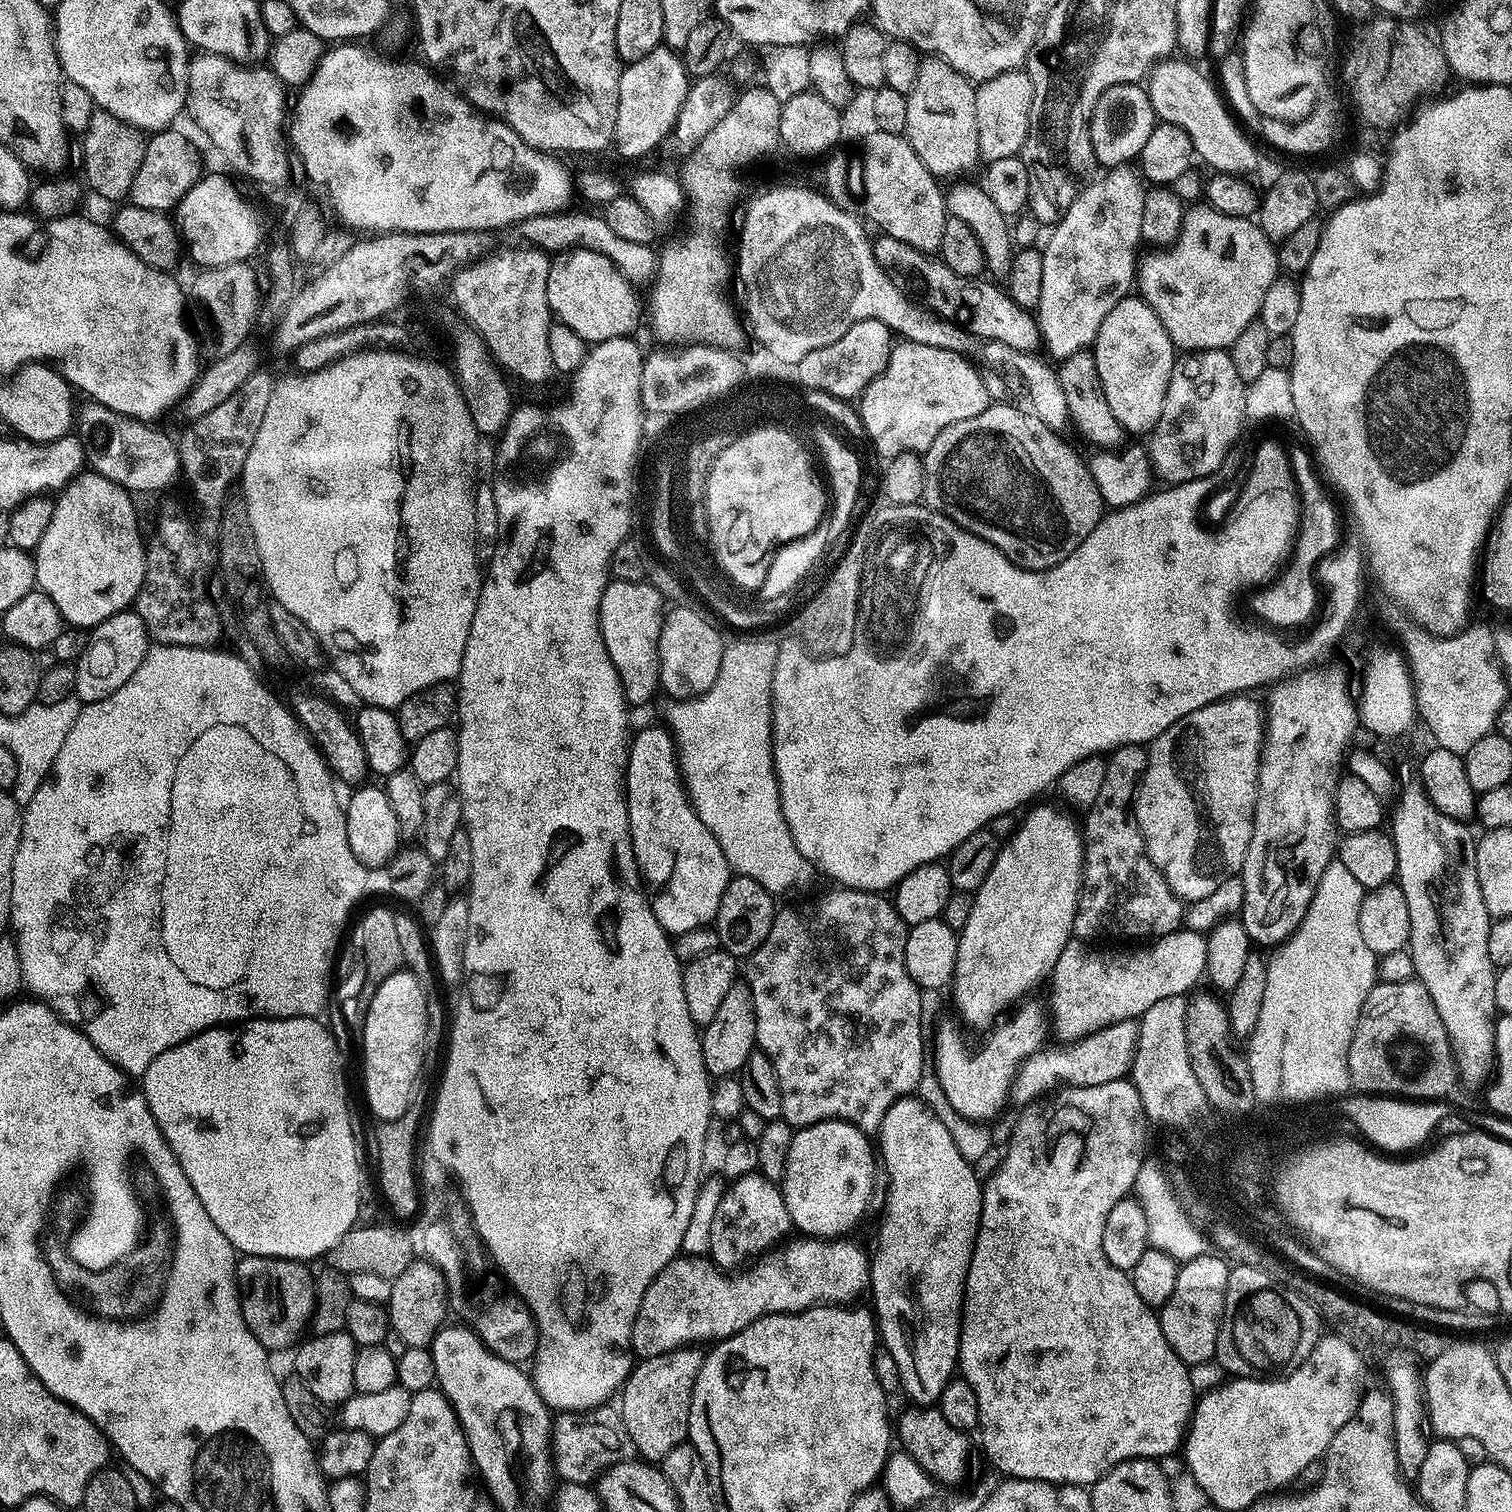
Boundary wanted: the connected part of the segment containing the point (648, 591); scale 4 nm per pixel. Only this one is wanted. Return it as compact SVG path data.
M613 579L604 588L600 603L600 629L606 642L606 654L618 670L624 698L629 705L648 704L660 687L660 655L658 642L662 634L666 604L651 583L626 582Z

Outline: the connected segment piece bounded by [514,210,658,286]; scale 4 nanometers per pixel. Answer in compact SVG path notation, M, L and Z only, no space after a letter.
M565 210L556 212L550 216L535 216L526 218L515 225L514 232L521 236L521 241L527 245L540 249L541 252L555 254L567 252L569 248L585 248L594 250L614 262L614 266L634 286L647 285L656 275L658 252L651 244L642 242L629 242L619 234L614 234L610 226L604 220L603 215L592 212L572 212Z

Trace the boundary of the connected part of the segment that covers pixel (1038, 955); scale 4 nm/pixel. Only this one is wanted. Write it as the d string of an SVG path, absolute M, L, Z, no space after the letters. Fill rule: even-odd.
M1031 808L1027 809L1028 817L1017 827L1016 835L997 851L990 874L986 874L982 886L972 897L970 918L958 933L958 958L950 985L950 1000L956 1003L961 1018L972 1028L991 1029L1011 1004L1019 1005L1027 992L1034 991L1043 980L1045 983L1062 950L1074 936L1072 927L1084 875L1081 829L1070 817L1052 808Z

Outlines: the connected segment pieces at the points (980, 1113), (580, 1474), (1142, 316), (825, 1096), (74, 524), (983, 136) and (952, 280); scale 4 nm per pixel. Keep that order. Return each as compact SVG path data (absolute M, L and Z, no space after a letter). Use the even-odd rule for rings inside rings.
M1023 1008L1019 1009L1021 1012L1009 1024L1001 1023L991 1033L993 1036L985 1042L984 1049L973 1056L968 1056L967 1050L964 1049L964 1040L960 1036L941 1035L935 1041L936 1072L942 1088L955 1110L969 1120L991 1122L990 1120L994 1119L1009 1101L1008 1091L1012 1088L1012 1077L1015 1076L1017 1068L1028 1057L1045 1047L1045 1013L1043 1016L1042 1013L1036 1012L1032 1016L1030 1009Z
M601 1406L587 1412L560 1412L552 1421L550 1455L555 1475L561 1481L591 1485L613 1464L633 1459L634 1449L619 1411L612 1406Z
M1129 294L1102 318L1102 326L1094 345L1098 378L1102 378L1102 390L1106 390L1106 402L1114 410L1114 418L1124 427L1125 433L1151 433L1152 427L1162 418L1162 402L1166 402L1166 386L1170 386L1170 374L1178 359L1178 349L1166 334L1158 314L1139 295Z
M843 886L833 887L833 892L824 892L821 896L816 896L813 900L804 900L801 904L792 904L789 908L781 907L777 911L774 922L770 926L770 934L766 934L766 942L762 942L762 946L758 946L758 950L754 950L751 956L747 957L748 976L746 983L750 986L752 997L754 998L754 1014L756 1015L756 1048L760 1049L768 1056L770 1062L773 1063L774 1070L777 1074L778 1086L781 1088L782 1110L781 1117L787 1124L792 1125L793 1129L804 1128L808 1124L817 1124L823 1120L845 1120L854 1126L858 1126L862 1131L869 1134L879 1133L882 1126L882 1118L886 1118L886 1110L890 1110L890 1106L894 1106L894 1102L904 1099L905 1096L911 1096L917 1091L919 1080L923 1074L923 1038L921 1027L921 991L922 989L916 985L914 978L910 978L910 974L906 970L904 963L906 962L906 938L908 937L909 925L904 923L904 919L898 914L895 903L887 895L879 892L863 892L857 888L846 888Z
M91 470L81 471L66 487L59 489L57 496L60 497L55 497L54 514L50 518L50 526L46 526L46 534L42 534L42 542L38 542L38 546L34 549L36 583L39 591L46 593L54 602L54 606L58 606L65 625L91 630L95 628L96 625L101 624L106 618L110 618L114 614L133 607L136 595L140 593L140 587L144 581L144 575L146 574L146 562L144 561L146 540L143 535L140 537L140 524L136 521L136 508L132 505L133 497L125 488L118 486L112 482L110 478L99 476L97 472Z
M1024 70L1003 72L976 88L978 150L985 161L1020 155L1030 130L1030 102L1034 102L1034 86Z
M885 234L878 236L875 237L872 252L880 267L897 277L905 276L916 288L924 284L923 303L941 319L955 321L984 342L1004 343L1016 351L1025 353L1036 354L1041 351L1042 339L1037 317L1029 309L1018 306L1018 302L1014 302L1014 298L1010 298L1001 285L999 288L998 285L991 284L996 283L991 279L988 281L984 280L985 278L954 274L954 270L950 270L950 266L946 266L943 260L919 252L917 248L899 241L898 238Z

